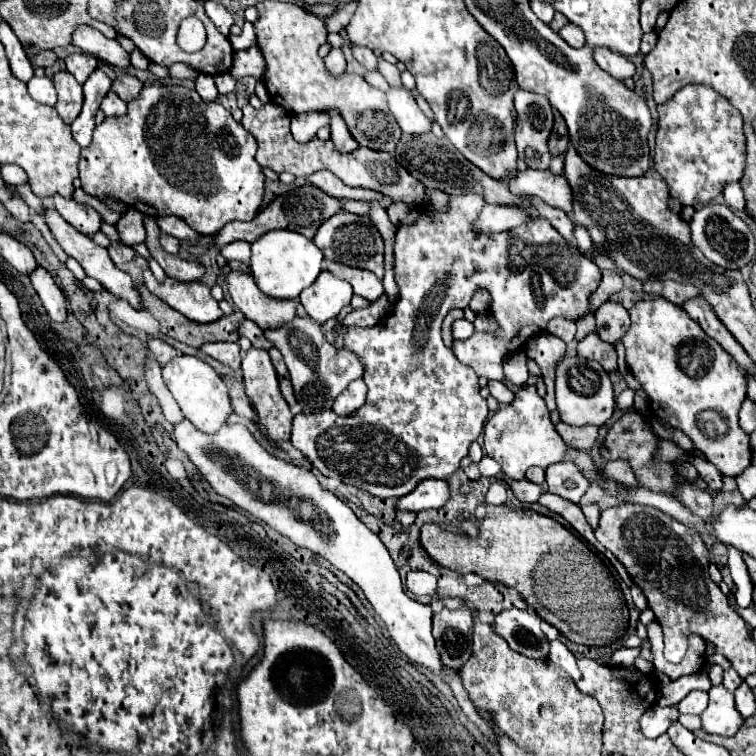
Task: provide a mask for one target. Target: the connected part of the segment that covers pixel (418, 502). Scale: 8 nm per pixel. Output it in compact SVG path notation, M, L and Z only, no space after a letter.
M421 480L421 484L417 484L417 488L399 498L397 508L399 510L427 510L427 508L441 508L445 506L449 500L449 484L447 480Z

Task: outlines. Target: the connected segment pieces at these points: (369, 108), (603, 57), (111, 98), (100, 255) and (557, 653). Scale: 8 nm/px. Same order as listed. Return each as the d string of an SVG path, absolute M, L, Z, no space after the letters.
M257 2L255 4L259 18L255 20L255 36L257 36L257 46L265 58L265 72L263 72L263 84L267 92L271 94L271 100L275 104L281 104L289 114L303 114L303 112L313 112L313 110L337 110L343 120L347 122L347 128L351 136L365 148L373 150L385 150L393 152L399 138L401 138L401 128L397 120L393 120L393 114L389 112L385 94L365 82L363 76L357 74L343 74L339 78L329 76L325 70L323 60L319 58L317 50L321 44L327 42L327 28L325 22L319 20L317 16L301 10L301 6L295 4L285 4L285 2Z
M597 48L593 56L595 56L595 62L617 80L627 80L627 78L633 78L635 74L635 64L623 54L611 52L609 48Z
M109 92L101 102L101 110L105 112L105 116L123 116L127 112L127 104L117 94Z
M45 206L43 218L45 218L45 222L47 222L47 226L49 226L51 234L55 236L55 240L61 244L61 248L63 248L71 258L75 258L75 260L85 268L87 276L91 276L91 278L99 280L99 282L101 282L101 284L103 284L111 294L115 294L115 296L119 296L119 298L127 300L133 308L137 308L137 310L141 308L141 296L139 296L139 292L137 292L137 288L135 288L133 280L113 264L113 260L109 258L107 248L103 248L103 246L95 244L89 236L85 236L85 234L77 232L71 224L65 224L65 220L61 220L61 216L57 216L57 210L55 210L53 206Z
M559 640L551 642L549 660L551 660L553 664L557 664L559 668L563 668L565 672L569 672L575 682L581 680L581 672L579 672L579 668L577 668L577 660L575 660L575 656L571 654L571 650L569 650L563 642L559 642Z

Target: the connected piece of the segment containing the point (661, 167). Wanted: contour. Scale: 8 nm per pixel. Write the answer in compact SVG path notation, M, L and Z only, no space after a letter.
M687 84L671 100L659 104L657 112L659 128L653 162L673 198L683 206L695 206L695 202L709 204L723 192L725 184L741 180L747 166L743 118L725 96L705 84Z

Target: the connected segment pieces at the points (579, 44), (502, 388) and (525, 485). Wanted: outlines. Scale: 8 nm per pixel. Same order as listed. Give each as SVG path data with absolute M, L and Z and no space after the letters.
M575 24L563 26L563 28L559 30L559 34L561 34L561 38L563 38L569 46L573 46L573 48L583 48L583 44L585 44L585 34L583 34L583 30L581 30L579 26L575 26Z
M491 380L487 386L489 386L491 396L497 398L499 404L511 404L511 402L513 402L515 394L505 386L505 382L493 382L493 380Z
M501 476L501 478L511 486L513 494L515 494L521 502L529 502L529 504L533 504L533 502L537 502L539 496L543 494L541 486L537 486L537 484L529 482L529 480L509 480L509 476Z

